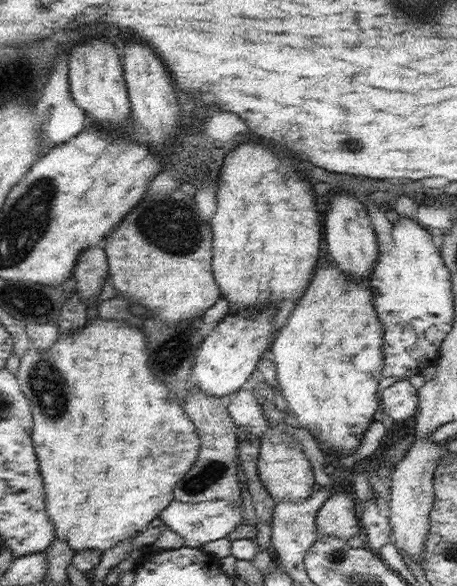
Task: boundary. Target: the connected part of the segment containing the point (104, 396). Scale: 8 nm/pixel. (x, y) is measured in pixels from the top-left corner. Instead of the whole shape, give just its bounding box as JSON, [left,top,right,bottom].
[16,320,200,553]

